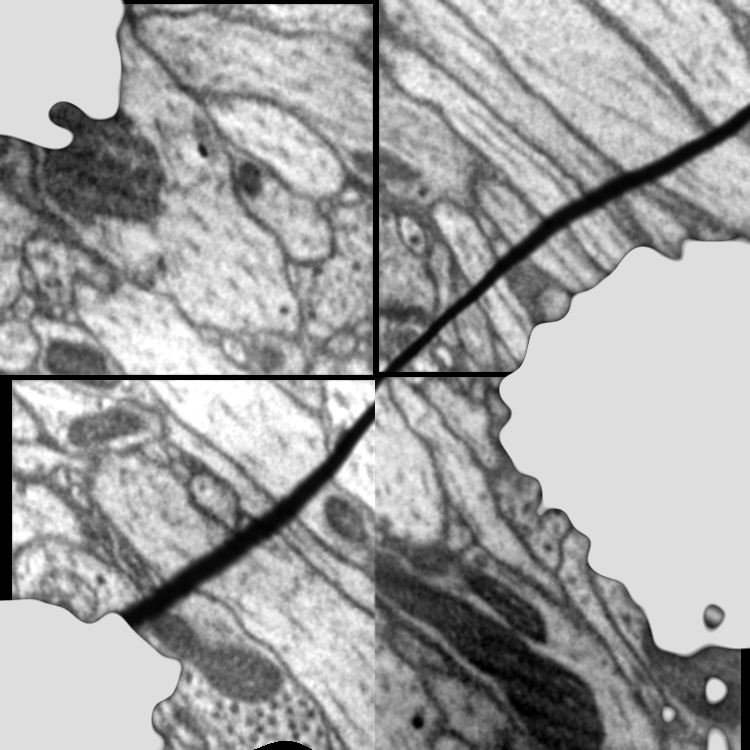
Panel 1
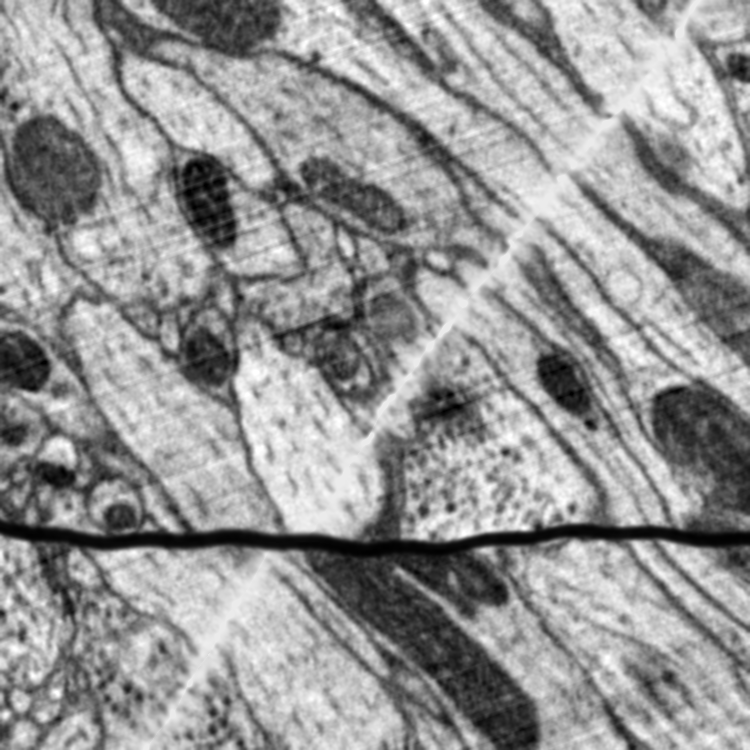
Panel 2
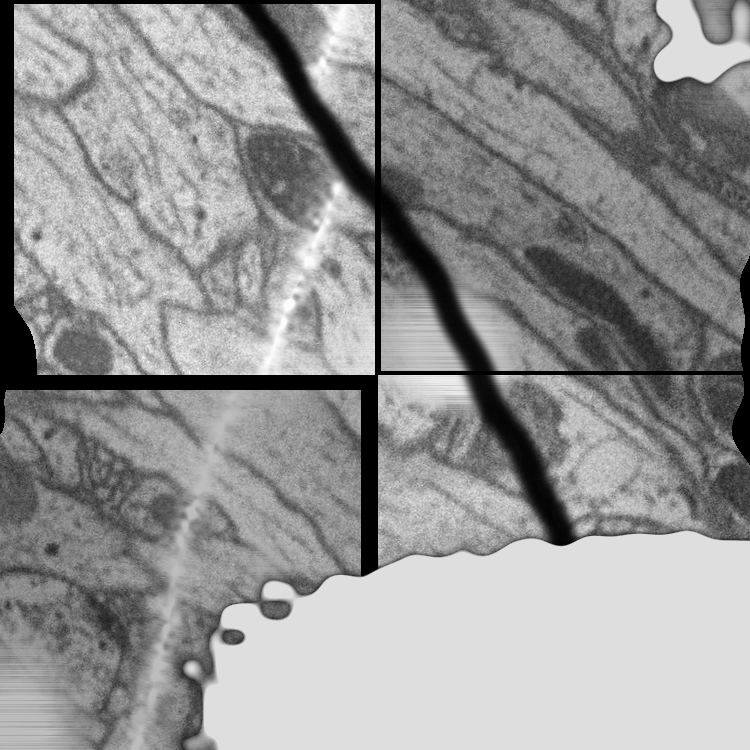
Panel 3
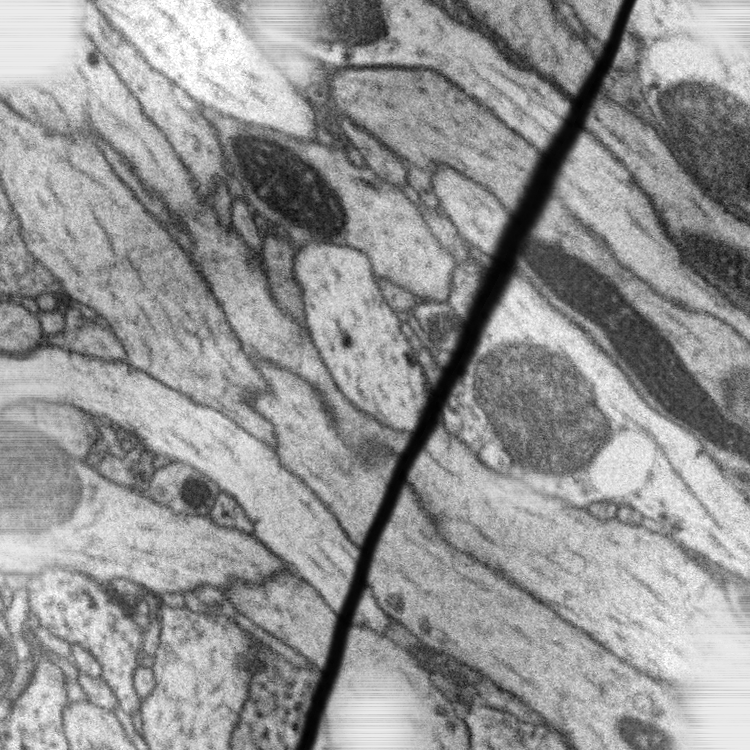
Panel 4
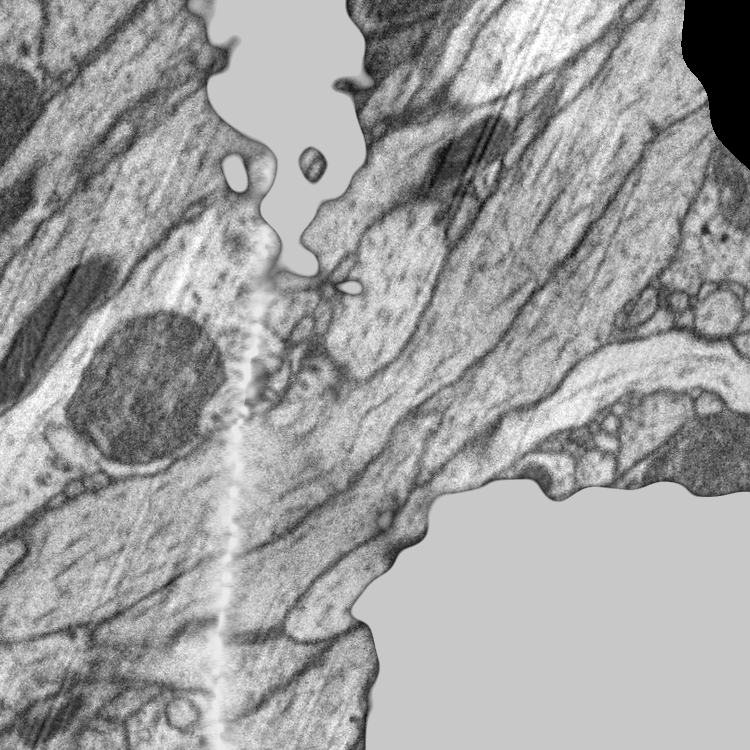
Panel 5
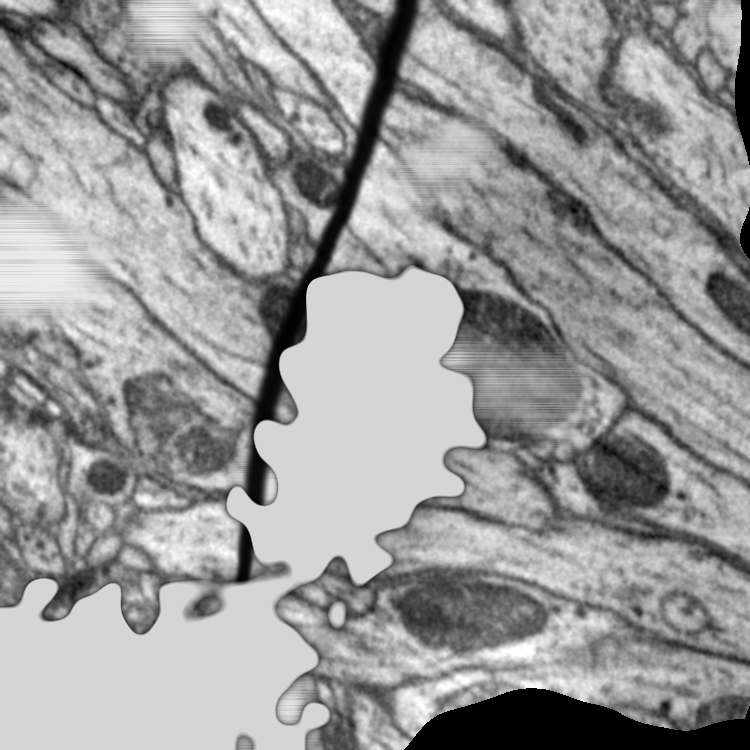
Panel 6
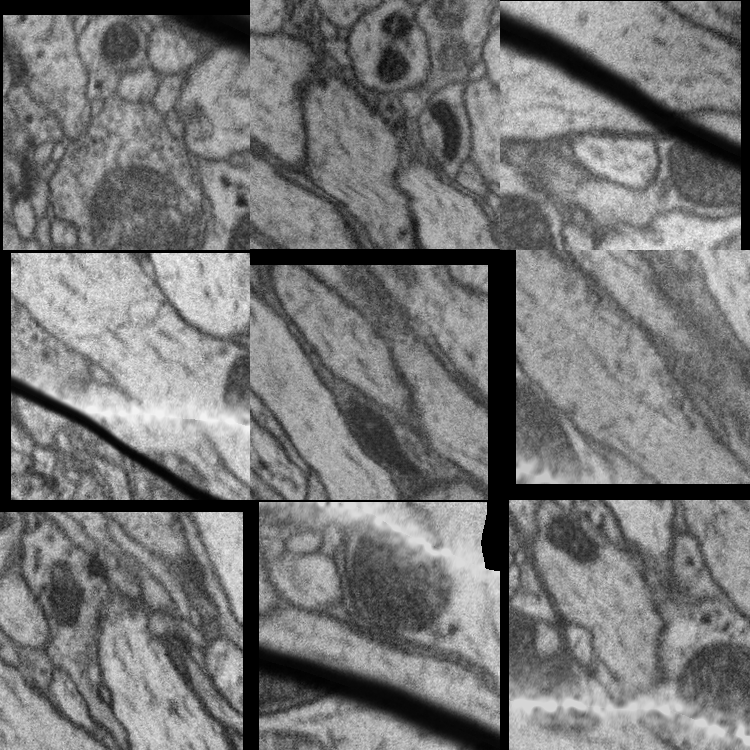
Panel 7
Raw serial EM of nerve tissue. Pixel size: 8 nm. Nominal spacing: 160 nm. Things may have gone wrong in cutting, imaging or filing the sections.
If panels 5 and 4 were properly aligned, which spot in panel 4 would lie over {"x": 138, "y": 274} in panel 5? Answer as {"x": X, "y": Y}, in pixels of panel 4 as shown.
{"x": 540, "y": 288}

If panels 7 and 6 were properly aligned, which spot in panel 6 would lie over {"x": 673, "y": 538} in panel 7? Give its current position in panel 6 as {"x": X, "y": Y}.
{"x": 404, "y": 196}

